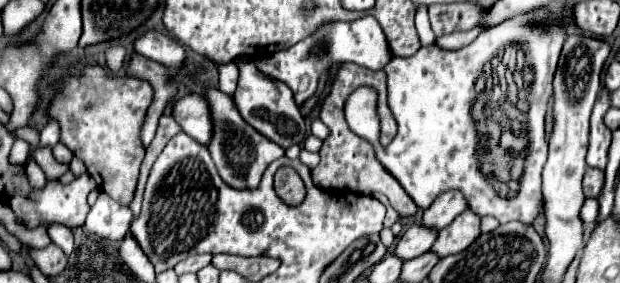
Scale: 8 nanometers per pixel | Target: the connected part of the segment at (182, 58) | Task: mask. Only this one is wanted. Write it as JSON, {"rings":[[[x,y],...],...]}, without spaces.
{"rings":[[[146,32],[134,40],[134,50],[144,58],[156,60],[164,66],[182,66],[186,62],[186,50],[182,44],[160,32]]]}

